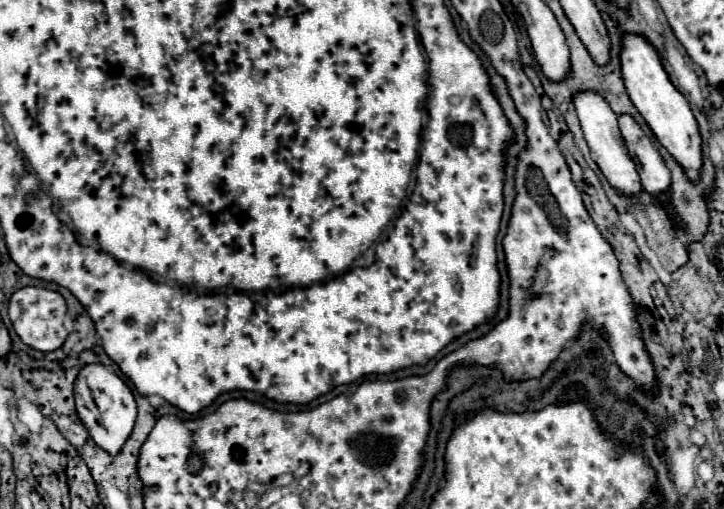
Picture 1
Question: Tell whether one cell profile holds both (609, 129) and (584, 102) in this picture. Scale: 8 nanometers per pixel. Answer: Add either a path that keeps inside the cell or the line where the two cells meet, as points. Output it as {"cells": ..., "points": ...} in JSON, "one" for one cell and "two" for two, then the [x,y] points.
{"cells":"one","points":[[600,129]]}

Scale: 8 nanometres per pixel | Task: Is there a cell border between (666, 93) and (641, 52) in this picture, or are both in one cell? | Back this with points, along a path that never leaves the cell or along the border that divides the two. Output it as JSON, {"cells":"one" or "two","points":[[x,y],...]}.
{"cells":"one","points":[[658,76]]}

